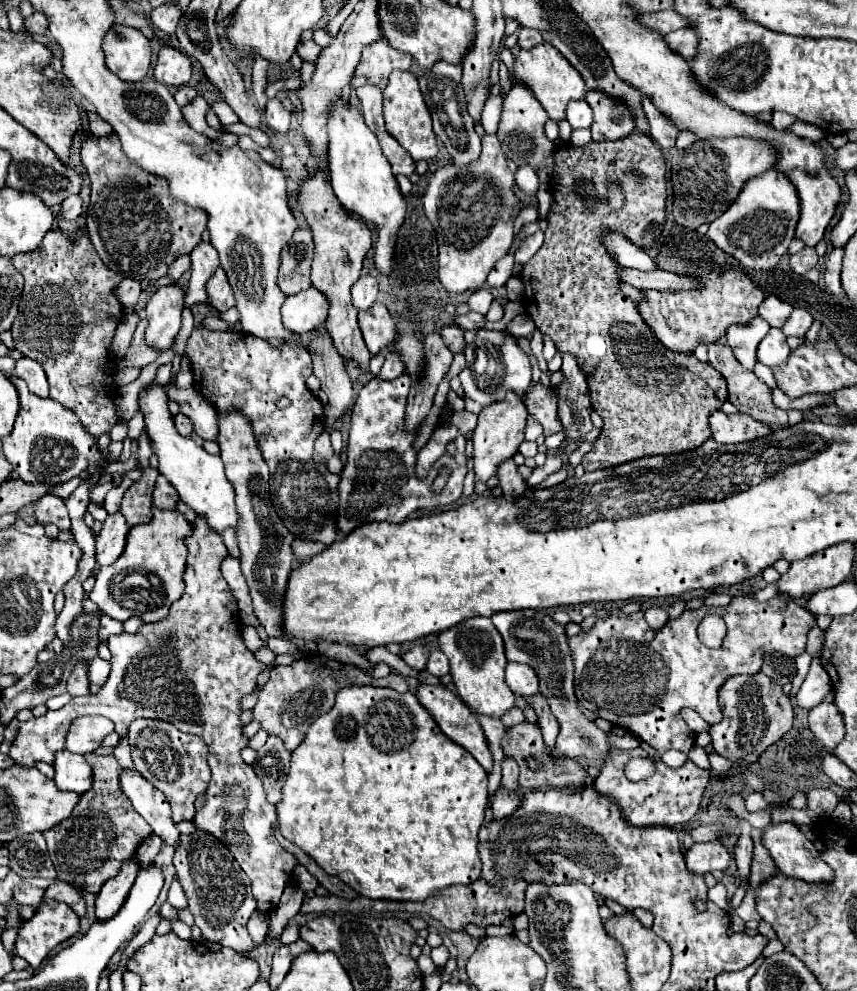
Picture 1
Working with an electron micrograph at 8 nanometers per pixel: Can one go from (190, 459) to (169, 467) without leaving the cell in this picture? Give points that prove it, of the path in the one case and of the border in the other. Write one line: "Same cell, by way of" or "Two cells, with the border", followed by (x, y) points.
Same cell, by way of (179, 460)

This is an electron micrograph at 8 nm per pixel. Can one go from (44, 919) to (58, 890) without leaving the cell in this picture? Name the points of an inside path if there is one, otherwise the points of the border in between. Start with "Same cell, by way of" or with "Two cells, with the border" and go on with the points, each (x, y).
Two cells, with the border (43, 902), (54, 900), (66, 903), (81, 918)

